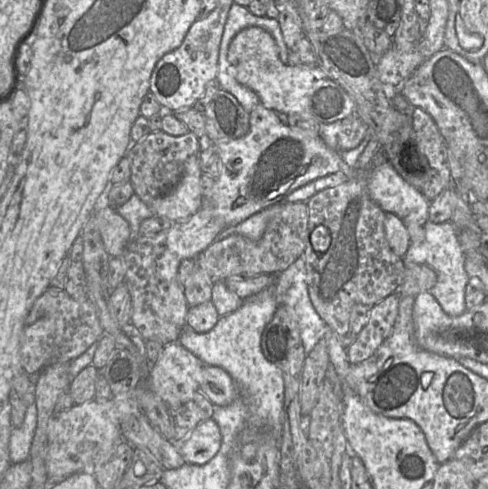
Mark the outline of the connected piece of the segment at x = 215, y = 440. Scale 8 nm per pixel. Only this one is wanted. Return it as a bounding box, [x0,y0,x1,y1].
[174,418,222,465]

